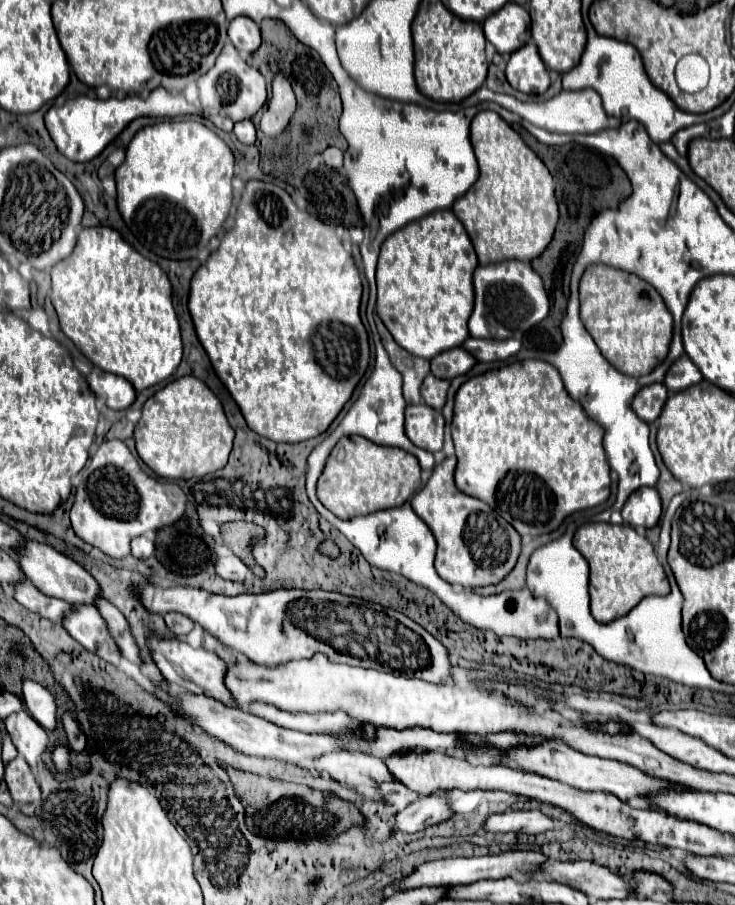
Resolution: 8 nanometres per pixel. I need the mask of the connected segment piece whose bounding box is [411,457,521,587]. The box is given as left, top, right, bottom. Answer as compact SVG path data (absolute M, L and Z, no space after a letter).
M447 457L435 465L429 481L411 497L413 511L427 523L437 539L435 569L451 585L485 587L499 583L517 563L521 539L503 517L499 517L487 503L461 493L453 483L457 459Z

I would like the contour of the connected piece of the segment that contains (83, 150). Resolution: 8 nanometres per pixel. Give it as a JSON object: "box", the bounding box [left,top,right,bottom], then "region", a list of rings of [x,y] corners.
{"box":[45,89,191,163],"region":[[[155,89],[147,99],[137,99],[137,97],[95,99],[95,97],[81,95],[65,101],[61,107],[53,105],[45,113],[45,125],[59,153],[63,153],[71,161],[85,163],[97,157],[137,117],[143,117],[143,115],[177,117],[177,115],[189,115],[189,113],[191,113],[191,103],[187,103],[181,95],[167,93],[165,89]]]}

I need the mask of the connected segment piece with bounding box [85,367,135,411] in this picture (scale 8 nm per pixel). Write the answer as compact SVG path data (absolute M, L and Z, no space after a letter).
M93 367L93 373L87 377L87 385L95 395L105 397L105 405L109 409L121 411L127 409L135 401L135 389L125 381L123 377L117 377L113 373L105 373L99 367Z

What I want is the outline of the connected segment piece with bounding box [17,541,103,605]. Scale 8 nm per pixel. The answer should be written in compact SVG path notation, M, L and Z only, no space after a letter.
M27 541L25 547L19 549L17 553L19 553L19 565L21 565L25 577L31 579L35 583L35 587L41 589L45 595L63 599L71 605L95 605L95 601L99 597L103 597L97 579L89 571L85 571L79 563L61 555L53 547L37 543L37 541Z

